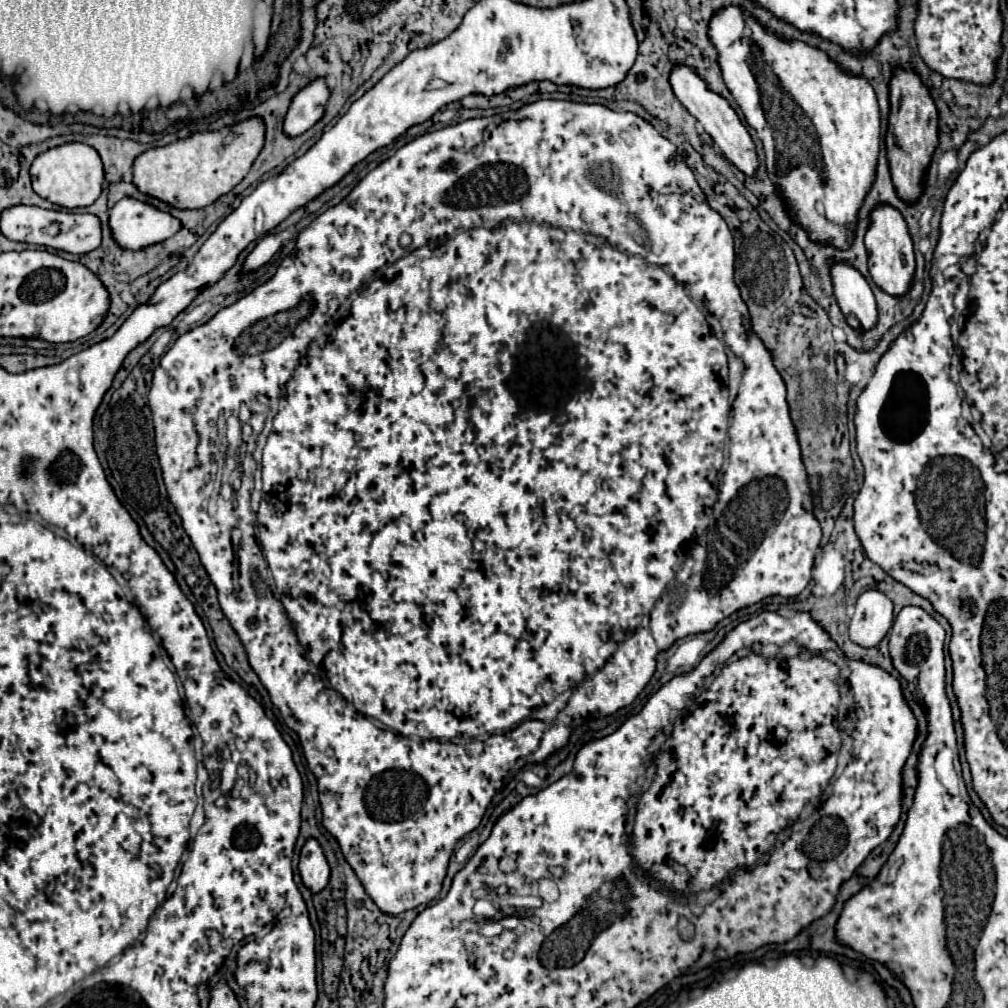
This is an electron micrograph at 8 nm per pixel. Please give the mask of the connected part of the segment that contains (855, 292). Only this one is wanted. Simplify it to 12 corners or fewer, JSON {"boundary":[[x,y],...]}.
{"boundary":[[847,261],[829,265],[835,299],[851,327],[877,321],[865,277]]}

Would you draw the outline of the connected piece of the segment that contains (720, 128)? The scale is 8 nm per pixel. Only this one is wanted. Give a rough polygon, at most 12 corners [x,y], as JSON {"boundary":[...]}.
{"boundary":[[675,63],[669,83],[685,109],[745,175],[759,157],[725,97],[693,67]]}

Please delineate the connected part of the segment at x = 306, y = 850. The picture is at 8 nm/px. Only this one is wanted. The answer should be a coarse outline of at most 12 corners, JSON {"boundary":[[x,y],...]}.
{"boundary":[[307,839],[299,873],[307,889],[329,883],[329,863],[317,839]]}

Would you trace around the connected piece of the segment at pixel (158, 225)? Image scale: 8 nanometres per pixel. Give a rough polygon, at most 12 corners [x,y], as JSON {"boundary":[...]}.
{"boundary":[[125,197],[111,209],[119,247],[141,251],[173,237],[169,213]]}

